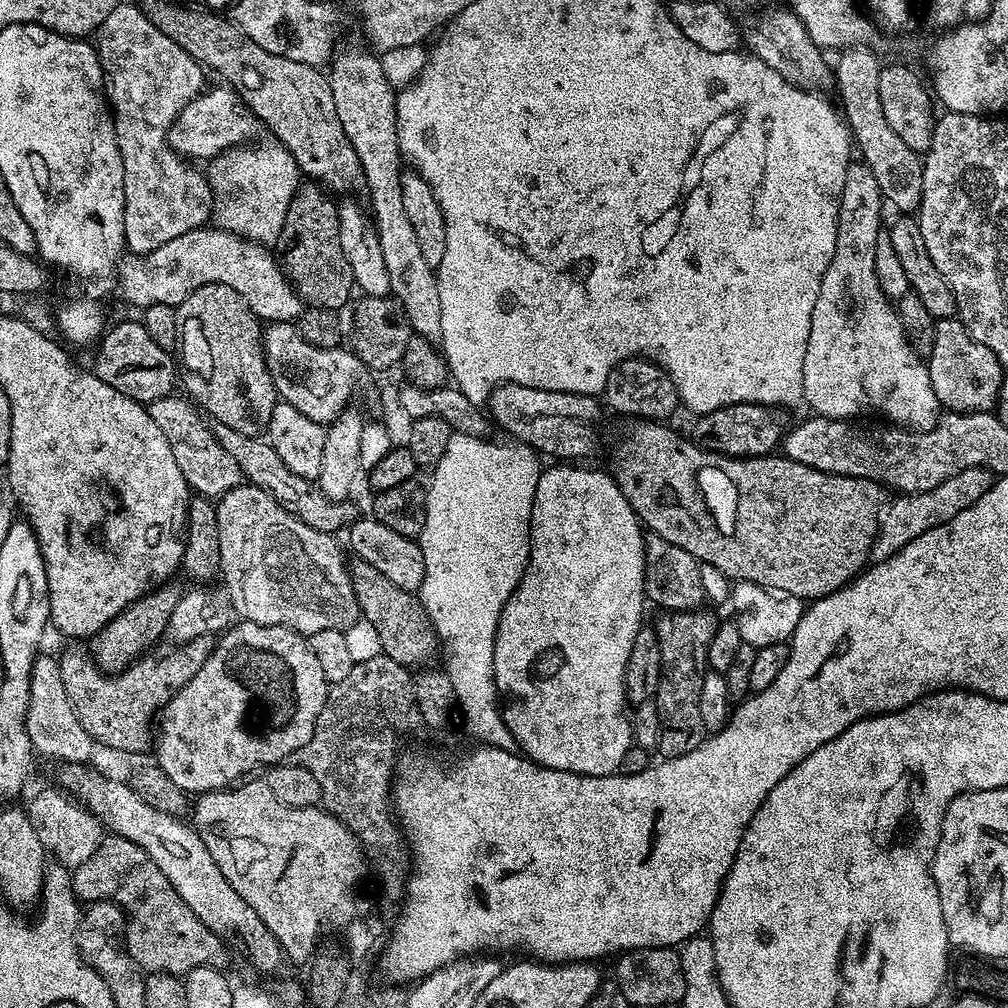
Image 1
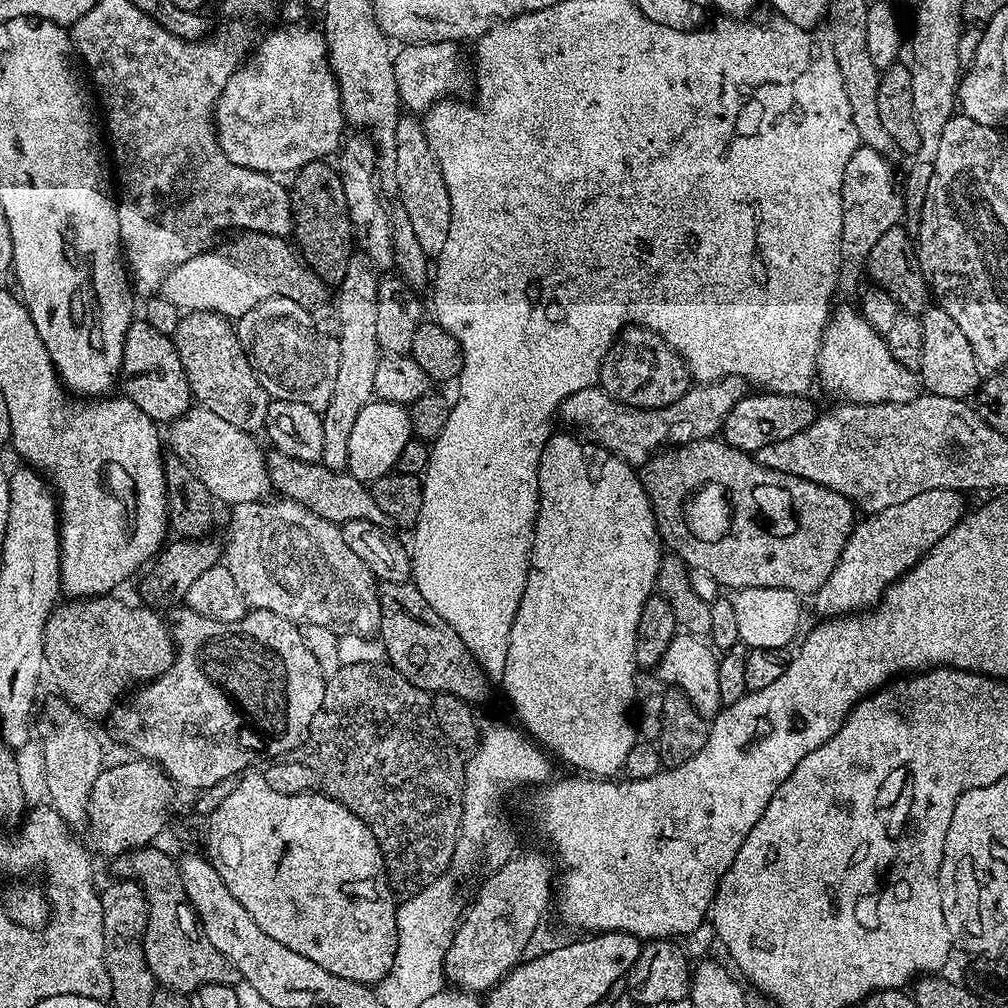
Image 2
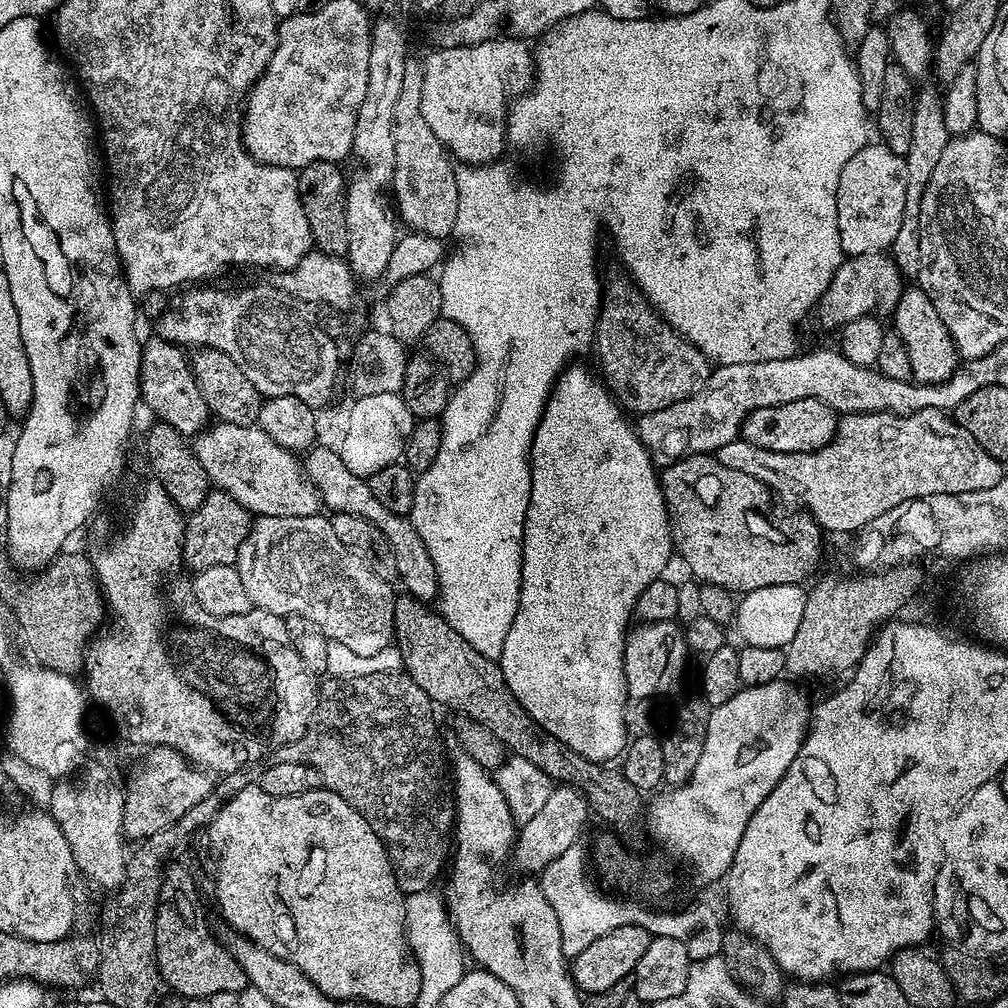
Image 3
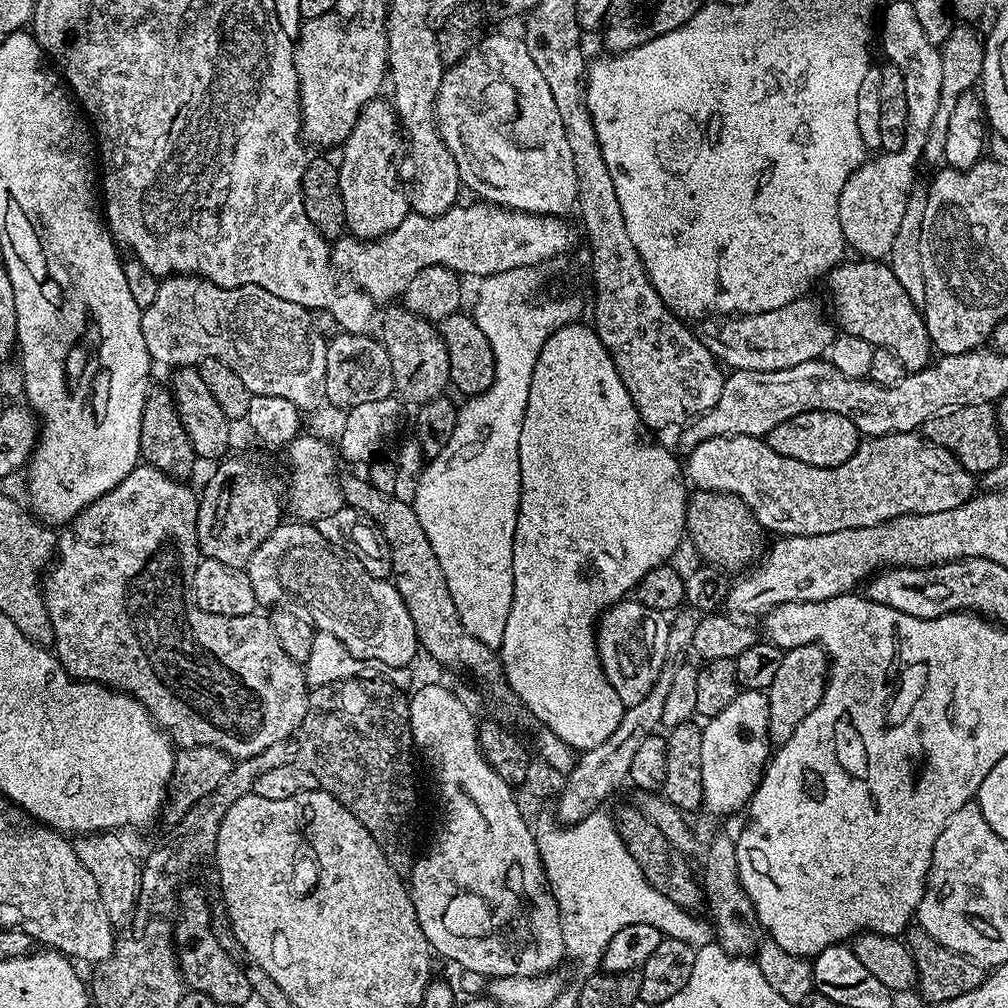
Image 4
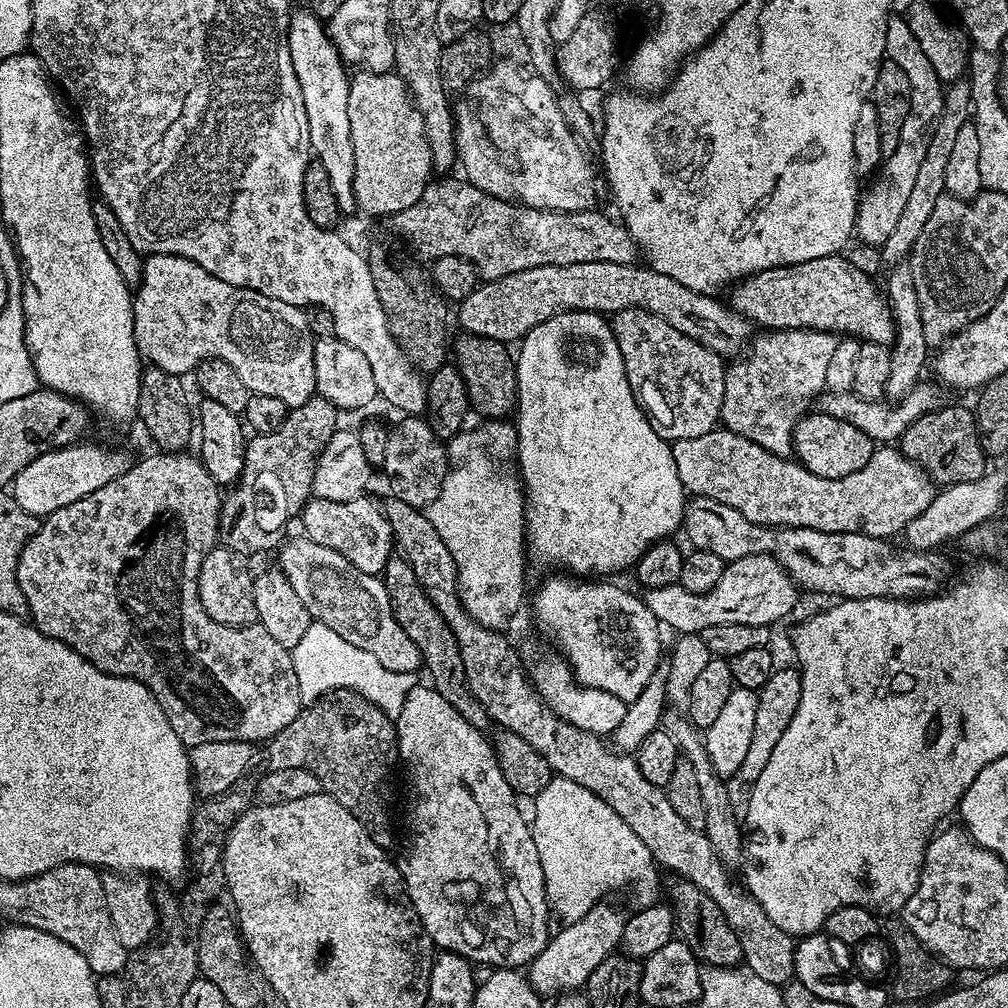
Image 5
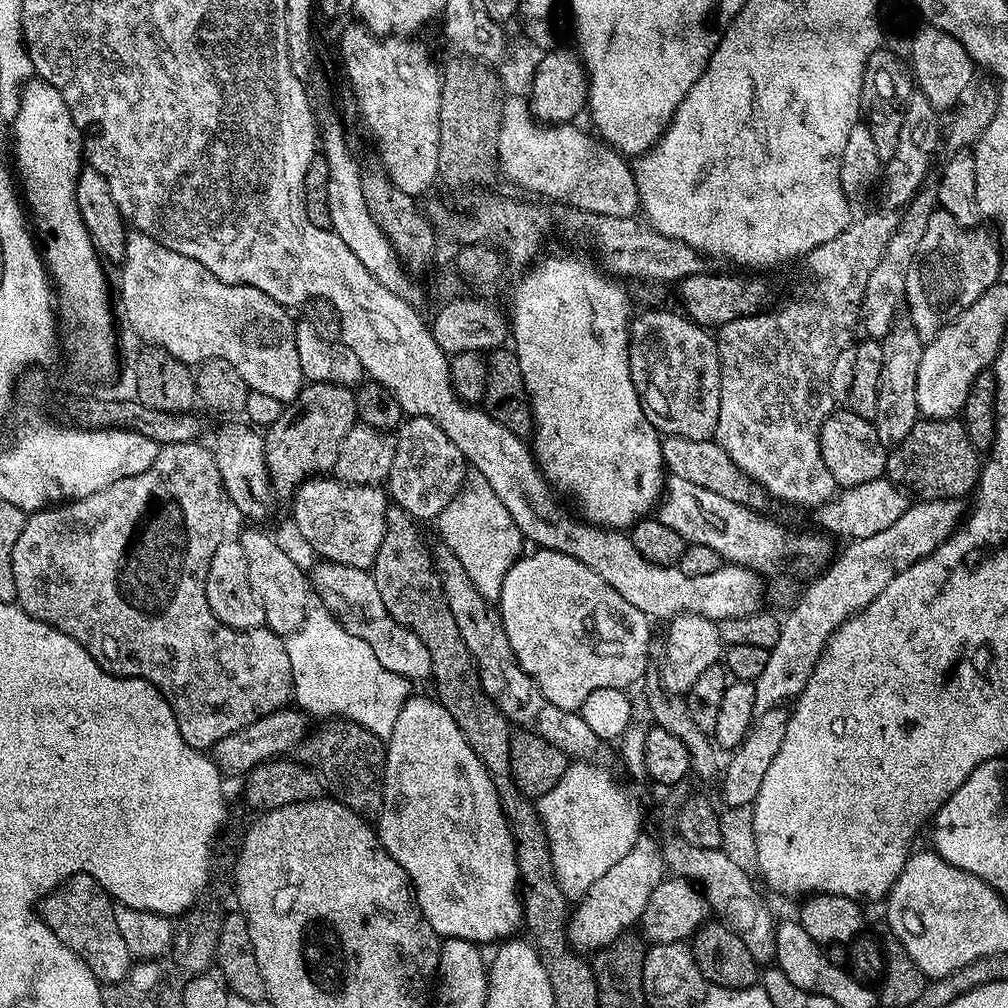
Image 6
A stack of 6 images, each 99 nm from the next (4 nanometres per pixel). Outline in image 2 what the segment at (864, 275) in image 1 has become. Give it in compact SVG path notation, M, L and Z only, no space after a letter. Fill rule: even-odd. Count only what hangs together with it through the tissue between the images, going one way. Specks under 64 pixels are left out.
M861 147L858 150L854 150L854 154L850 154L850 162L846 162L846 174L842 178L842 210L844 211L844 221L842 222L842 238L840 239L841 249L845 253L848 252L852 256L860 256L860 258L867 257L868 252L874 246L874 242L878 242L878 238L882 238L882 234L886 234L886 230L897 227L901 223L904 216L904 198L901 189L898 187L898 180L896 184L896 176L892 173L893 161L889 157L878 154L872 148ZM833 307L820 339L815 379L826 391L833 392L840 396L836 398L850 404L901 404L910 402L918 394L917 373L906 370L906 366L902 366L902 362L894 358L887 339L876 332L874 326L870 326L870 322L866 322L866 318L855 307Z

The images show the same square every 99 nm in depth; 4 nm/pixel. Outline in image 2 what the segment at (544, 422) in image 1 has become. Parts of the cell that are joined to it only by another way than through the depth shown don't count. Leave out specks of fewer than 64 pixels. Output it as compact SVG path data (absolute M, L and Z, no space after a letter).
M727 376L709 384L697 383L689 387L678 402L661 408L635 408L618 402L613 396L599 386L578 390L560 403L559 419L573 424L575 431L585 441L599 444L608 452L615 452L633 466L643 466L657 452L669 447L689 444L695 440L713 439L723 429L726 414L746 395L745 381L735 376Z

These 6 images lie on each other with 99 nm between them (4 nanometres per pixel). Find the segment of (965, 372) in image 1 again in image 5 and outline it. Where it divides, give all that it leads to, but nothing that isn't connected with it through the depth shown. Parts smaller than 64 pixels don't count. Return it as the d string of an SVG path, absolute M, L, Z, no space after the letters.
M843 255L810 258L806 262L767 268L755 276L746 276L731 289L730 307L739 316L762 324L766 330L787 330L790 328L813 328L815 332L847 334L861 342L891 345L896 338L896 327L892 321L892 307L888 297L860 268L855 268Z

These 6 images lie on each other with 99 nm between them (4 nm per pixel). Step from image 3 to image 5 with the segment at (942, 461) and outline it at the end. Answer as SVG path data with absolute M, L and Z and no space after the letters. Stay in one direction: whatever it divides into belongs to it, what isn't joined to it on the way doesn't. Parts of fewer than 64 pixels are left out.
M725 428L712 429L699 438L675 440L672 453L678 478L682 479L689 495L713 498L723 505L732 506L750 522L768 525L769 528L809 528L823 532L861 532L881 538L899 537L906 525L921 516L926 506L930 506L938 491L932 477L913 460L906 458L896 446L877 447L870 462L862 470L846 474L846 478L818 478L818 474L803 464L775 456L770 450Z

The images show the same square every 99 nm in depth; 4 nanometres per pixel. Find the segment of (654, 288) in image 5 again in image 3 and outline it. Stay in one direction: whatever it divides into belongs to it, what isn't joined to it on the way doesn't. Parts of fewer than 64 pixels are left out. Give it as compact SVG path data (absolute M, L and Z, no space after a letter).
M887 251L858 252L841 259L830 286L822 294L814 316L820 319L822 327L839 330L854 318L875 313L875 308L892 314L896 311L905 287L905 277L901 276L898 266Z

